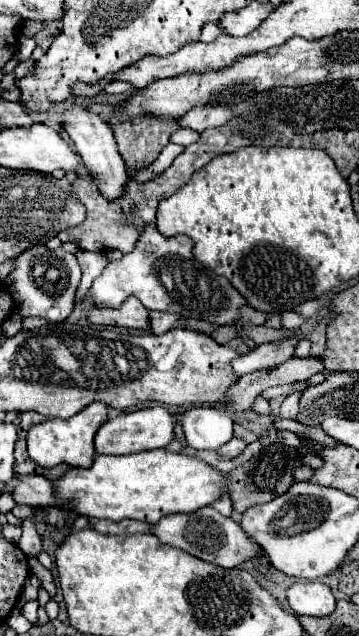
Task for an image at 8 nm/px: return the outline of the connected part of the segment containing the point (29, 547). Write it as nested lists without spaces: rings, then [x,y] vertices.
[[[22,521],[22,537],[18,541],[18,547],[28,555],[28,557],[38,557],[38,553],[42,551],[42,543],[40,543],[40,535],[34,529],[34,523]]]

